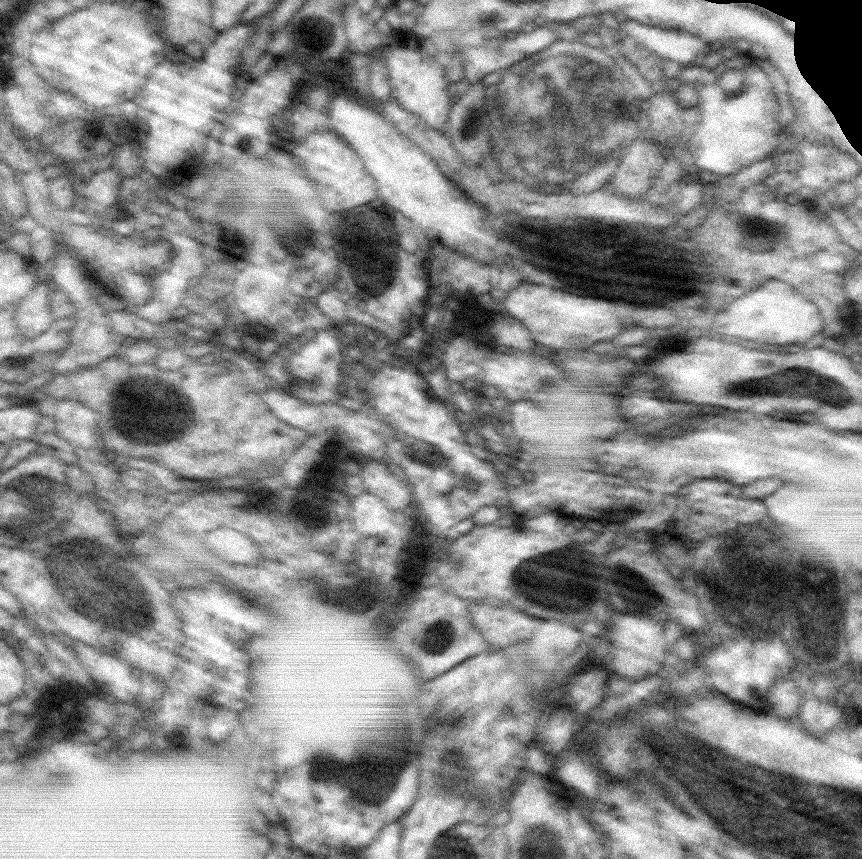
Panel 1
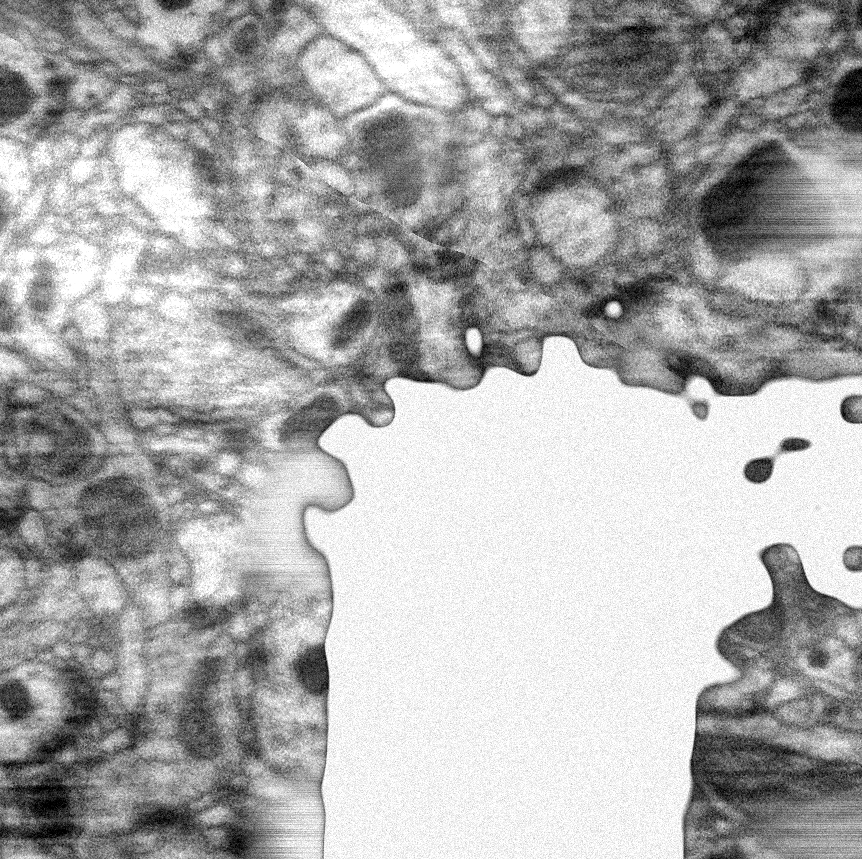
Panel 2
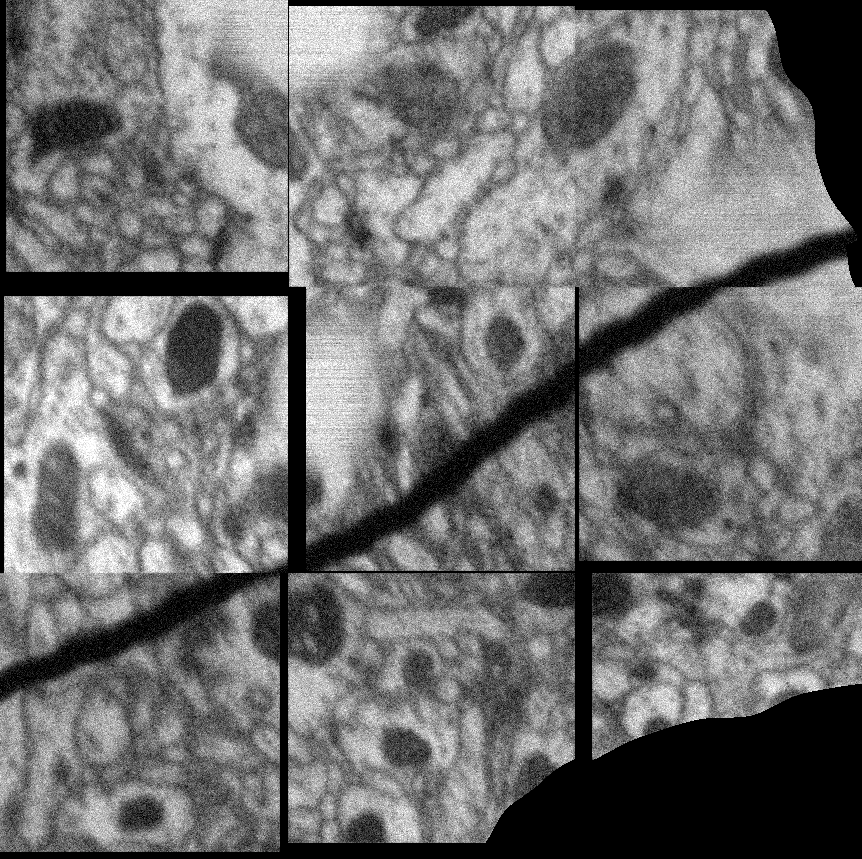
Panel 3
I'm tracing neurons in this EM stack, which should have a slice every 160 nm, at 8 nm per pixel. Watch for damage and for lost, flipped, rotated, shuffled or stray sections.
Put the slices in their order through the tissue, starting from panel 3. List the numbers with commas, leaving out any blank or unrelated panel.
3, 2, 1

